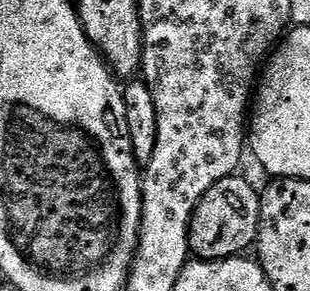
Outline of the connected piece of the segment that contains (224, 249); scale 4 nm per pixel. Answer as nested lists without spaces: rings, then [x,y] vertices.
[[[235,173],[216,181],[196,205],[190,222],[190,253],[194,259],[232,259],[257,244],[262,200],[253,185],[240,176]]]

